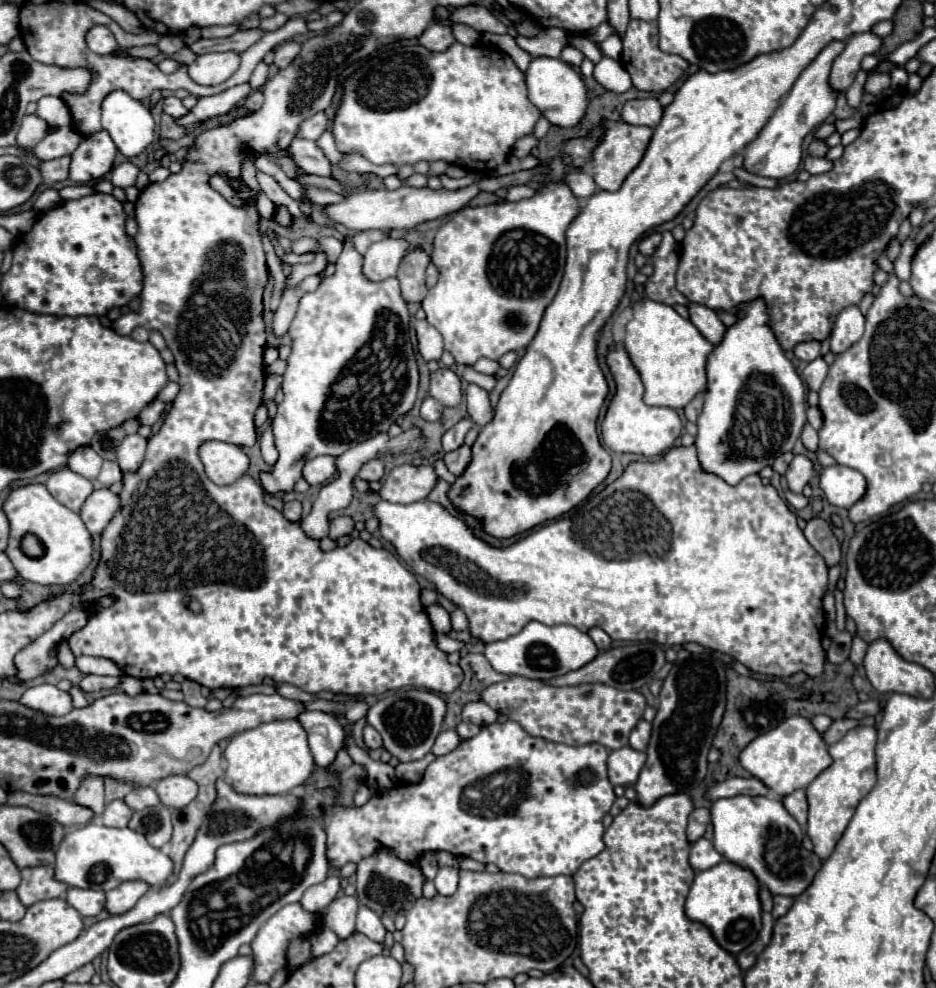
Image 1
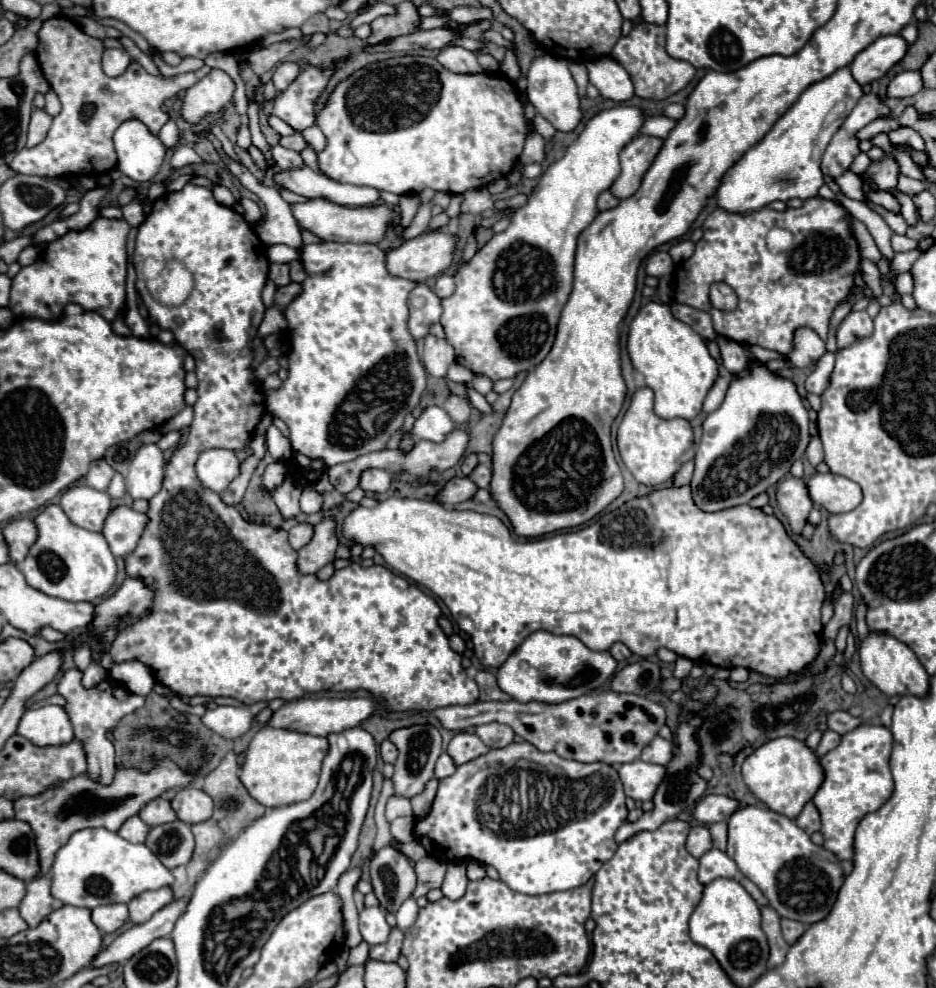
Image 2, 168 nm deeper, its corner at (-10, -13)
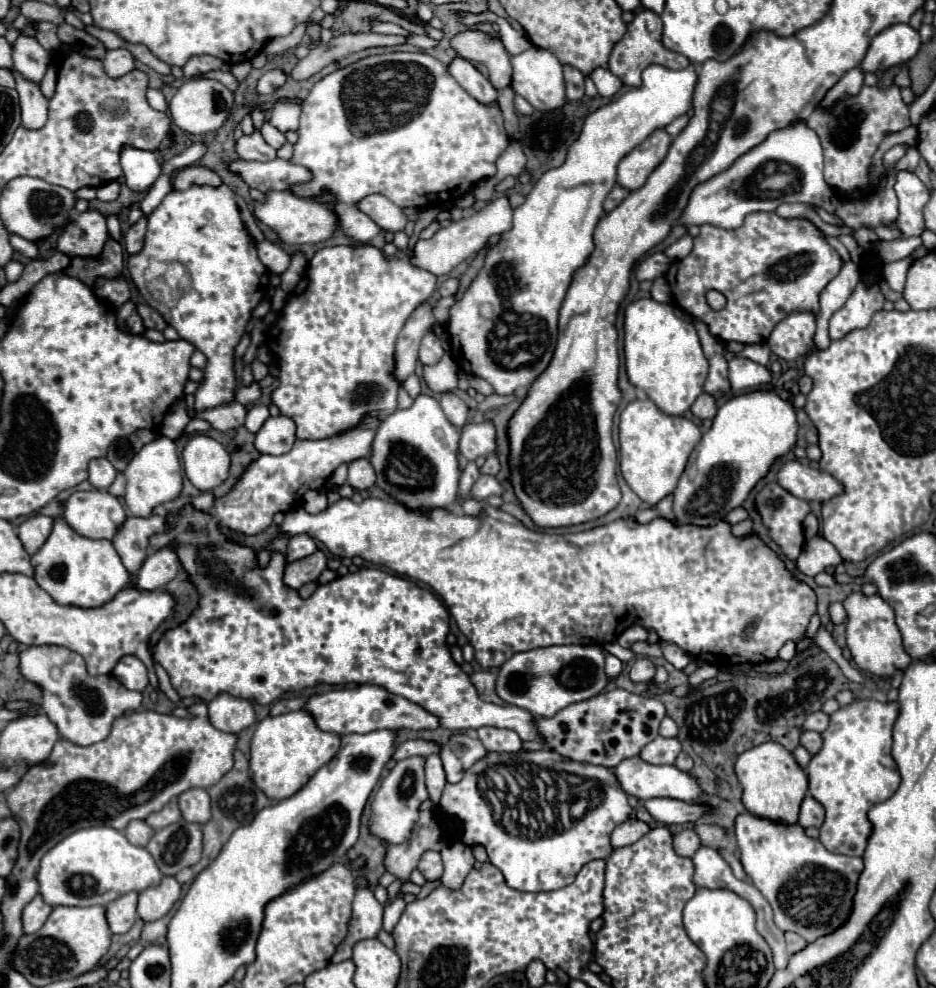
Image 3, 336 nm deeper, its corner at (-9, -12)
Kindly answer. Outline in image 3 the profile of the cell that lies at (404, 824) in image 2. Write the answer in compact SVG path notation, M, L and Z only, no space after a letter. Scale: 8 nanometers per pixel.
M411 756L405 760L399 760L395 768L383 778L375 800L371 804L371 832L377 834L377 838L387 840L387 844L403 844L411 838L413 826L419 818L419 804L427 798L425 788L425 756Z

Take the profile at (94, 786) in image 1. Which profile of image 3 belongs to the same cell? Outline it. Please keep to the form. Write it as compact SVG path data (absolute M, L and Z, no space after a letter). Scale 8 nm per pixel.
M45 644L27 648L21 652L21 674L41 686L43 712L53 724L57 724L59 734L77 746L91 746L105 740L119 716L141 706L141 692L127 690L115 676L109 674L89 676L85 660L77 652L63 646Z

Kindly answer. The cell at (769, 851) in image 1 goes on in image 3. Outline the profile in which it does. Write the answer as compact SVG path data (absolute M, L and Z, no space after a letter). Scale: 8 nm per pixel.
M743 812L735 818L735 842L739 848L739 860L743 864L743 870L747 872L755 888L771 904L775 922L781 930L793 930L801 934L807 942L813 942L819 936L829 934L829 930L835 930L837 926L841 926L841 922L845 922L851 910L851 900L853 900L853 890L857 886L857 878L863 870L861 858L829 852L819 840L809 838L799 824L789 826L783 822L759 818L749 812Z

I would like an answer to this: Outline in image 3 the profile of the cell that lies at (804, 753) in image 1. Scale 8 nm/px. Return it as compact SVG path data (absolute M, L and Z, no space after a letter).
M773 740L755 746L737 758L735 772L743 786L743 804L751 814L769 820L781 820L785 824L797 824L799 808L807 794L809 780L805 770L797 764L795 756L787 748Z

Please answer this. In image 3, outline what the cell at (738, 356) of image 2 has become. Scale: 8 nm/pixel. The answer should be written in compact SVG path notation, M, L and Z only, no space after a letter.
M733 356L729 360L729 382L733 386L733 392L753 390L753 388L759 388L761 384L767 384L769 380L771 380L771 374L761 364L741 356Z

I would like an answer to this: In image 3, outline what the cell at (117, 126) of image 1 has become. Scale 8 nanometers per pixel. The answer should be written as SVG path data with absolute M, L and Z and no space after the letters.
M133 146L121 148L121 168L123 168L125 184L135 192L147 190L161 174L157 152L139 150Z

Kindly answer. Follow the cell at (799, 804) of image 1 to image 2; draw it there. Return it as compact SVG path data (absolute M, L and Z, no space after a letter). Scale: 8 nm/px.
M808 801L802 809L802 813L796 819L796 825L802 827L808 835L812 835L814 831L820 831L820 813L816 809L816 805L812 801Z

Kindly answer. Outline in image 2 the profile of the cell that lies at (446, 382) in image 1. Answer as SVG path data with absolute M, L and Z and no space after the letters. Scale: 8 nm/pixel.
M450 395L444 401L444 411L452 417L454 423L464 423L470 417L470 403L466 397L458 397L458 395Z

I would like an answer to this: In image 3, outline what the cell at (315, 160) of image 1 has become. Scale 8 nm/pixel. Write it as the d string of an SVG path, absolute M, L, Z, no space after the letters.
M255 130L251 136L241 136L237 142L235 142L235 150L237 154L243 158L243 160L249 160L249 162L269 162L269 160L275 160L277 158L277 150L271 148L263 138L261 134Z

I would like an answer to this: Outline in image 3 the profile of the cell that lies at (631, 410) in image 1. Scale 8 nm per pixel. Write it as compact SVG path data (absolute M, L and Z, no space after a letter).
M633 400L621 412L619 422L619 444L621 444L621 474L629 488L649 506L657 504L661 498L671 494L685 470L689 454L701 440L699 426L683 416L665 416L657 410L655 402Z

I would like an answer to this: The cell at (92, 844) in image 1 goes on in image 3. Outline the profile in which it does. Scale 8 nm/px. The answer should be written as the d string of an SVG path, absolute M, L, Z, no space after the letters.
M93 826L69 834L41 858L41 868L37 874L39 894L45 898L45 902L49 902L49 906L107 906L129 892L159 886L161 878L163 874L153 862L153 856L145 848L131 844L121 830L113 830L111 826Z

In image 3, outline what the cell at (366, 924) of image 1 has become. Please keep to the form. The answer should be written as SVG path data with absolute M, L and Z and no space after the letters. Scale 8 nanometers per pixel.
M359 888L353 900L353 926L349 920L349 934L339 944L333 954L333 962L343 962L351 958L351 948L355 942L365 938L377 938L383 924L383 906L375 900L373 892L367 888Z

